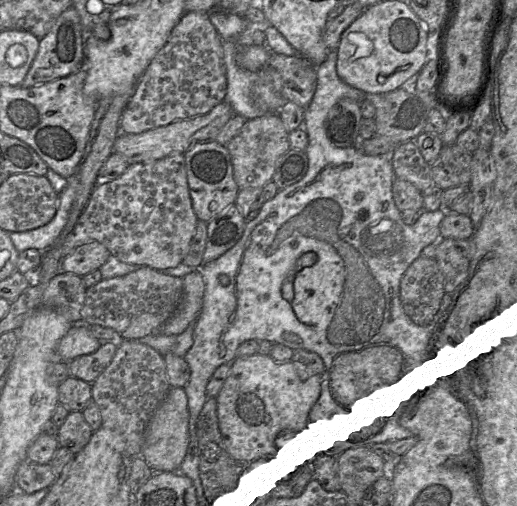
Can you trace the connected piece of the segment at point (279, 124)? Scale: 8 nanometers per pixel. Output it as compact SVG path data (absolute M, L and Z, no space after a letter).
M277 113L248 119L238 135L227 145L233 166L233 176L239 189L263 188L272 181L277 162L290 150L289 133Z

